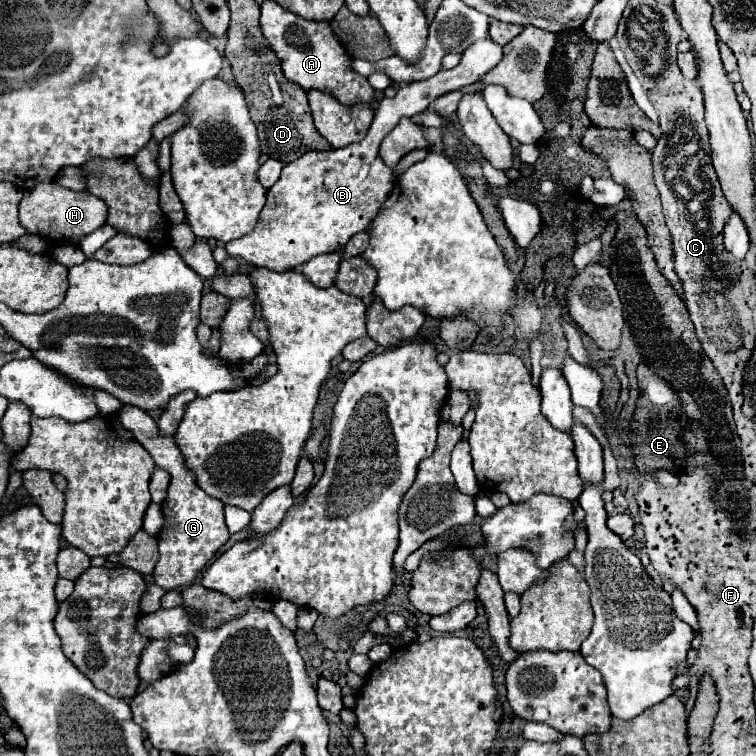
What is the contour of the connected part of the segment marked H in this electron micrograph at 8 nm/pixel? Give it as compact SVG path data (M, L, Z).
M44 182L24 192L18 212L20 212L20 224L22 228L26 228L28 234L40 236L50 246L64 246L64 244L78 246L84 236L104 226L108 208L100 198L92 196L90 192L70 192L68 188L56 182Z

